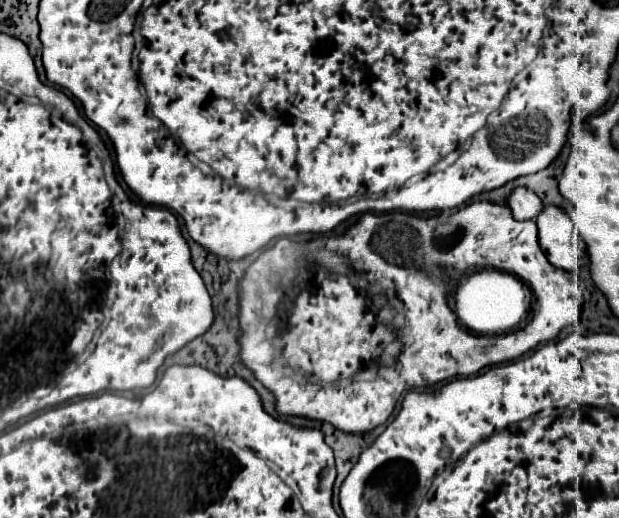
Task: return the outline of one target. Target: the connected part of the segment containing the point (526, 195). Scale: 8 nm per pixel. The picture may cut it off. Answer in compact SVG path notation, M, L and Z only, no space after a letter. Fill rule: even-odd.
M514 188L508 194L508 206L516 220L534 220L542 210L542 200L528 188Z

